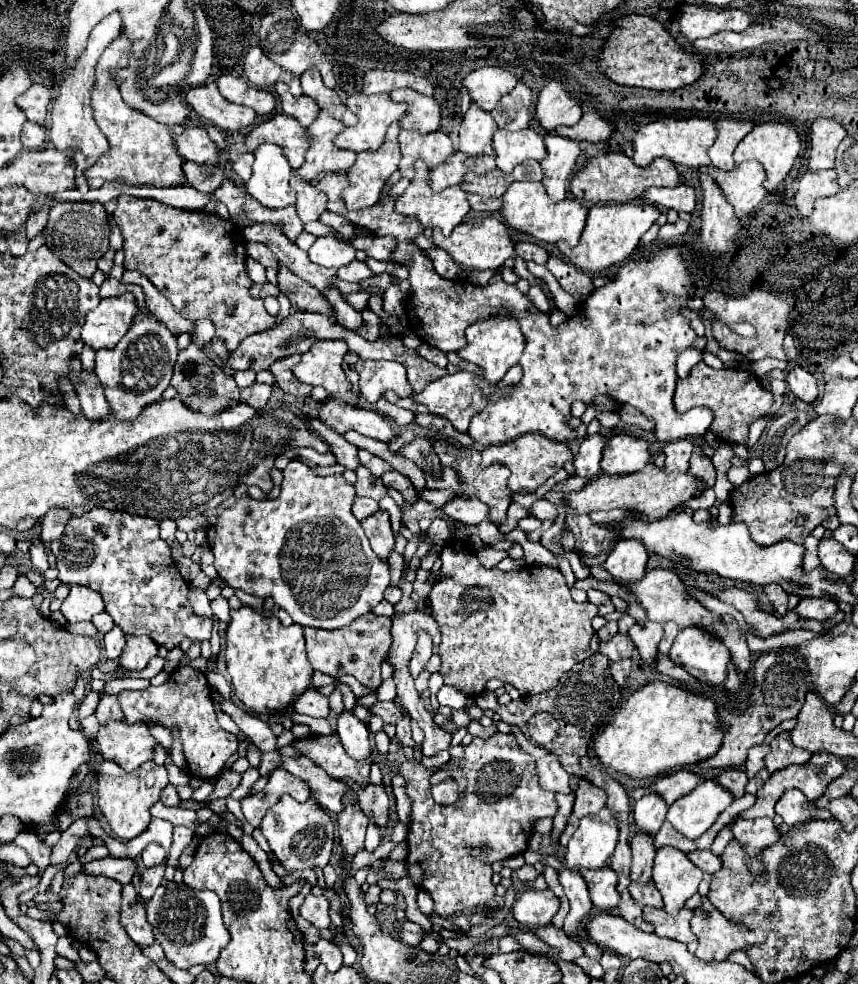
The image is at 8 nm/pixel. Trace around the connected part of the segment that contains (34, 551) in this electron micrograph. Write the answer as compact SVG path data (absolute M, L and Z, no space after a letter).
M36 539L30 547L30 557L32 557L32 565L38 573L44 573L48 569L48 559L46 559L46 551L44 551L44 543L40 539Z

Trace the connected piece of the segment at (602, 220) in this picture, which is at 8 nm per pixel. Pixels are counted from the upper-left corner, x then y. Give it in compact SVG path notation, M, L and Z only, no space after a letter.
M622 203L622 205L594 205L588 213L586 227L582 231L580 243L570 247L566 241L558 241L558 249L570 259L572 265L580 267L586 273L602 271L610 265L618 265L630 257L638 247L640 237L650 229L650 225L660 217L658 207L650 203Z

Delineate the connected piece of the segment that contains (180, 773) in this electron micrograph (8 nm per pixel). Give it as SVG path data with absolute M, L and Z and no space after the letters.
M168 755L165 761L165 767L168 771L168 778L174 786L185 785L189 783L190 776L186 771L175 766L172 761L171 755Z

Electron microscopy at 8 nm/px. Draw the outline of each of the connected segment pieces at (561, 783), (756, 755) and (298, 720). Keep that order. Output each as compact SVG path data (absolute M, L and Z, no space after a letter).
M546 753L546 757L536 761L536 771L538 771L538 783L542 789L546 791L560 791L560 793L568 793L570 791L570 775L566 773L566 769L562 767L558 755L554 753Z
M754 745L748 753L748 759L746 759L746 773L748 777L752 779L760 769L764 769L764 757L768 753L768 745Z
M290 713L295 724L304 724L311 727L312 734L330 735L335 733L329 722L324 718L313 718L298 713Z

